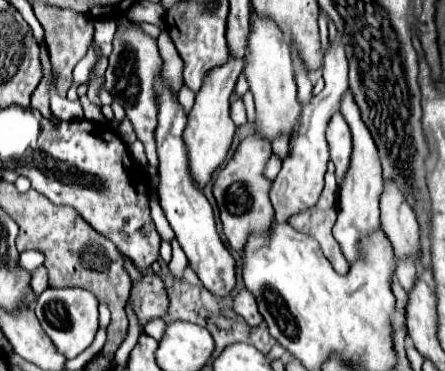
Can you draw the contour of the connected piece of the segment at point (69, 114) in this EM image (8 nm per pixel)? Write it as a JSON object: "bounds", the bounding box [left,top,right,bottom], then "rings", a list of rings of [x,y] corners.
{"bounds":[49,71,84,121],"rings":[[[51,71],[51,83],[49,83],[49,95],[51,95],[51,111],[63,119],[63,121],[73,121],[84,119],[84,112],[80,101],[71,102],[69,99],[63,99],[57,95],[55,88],[55,73]]]}

